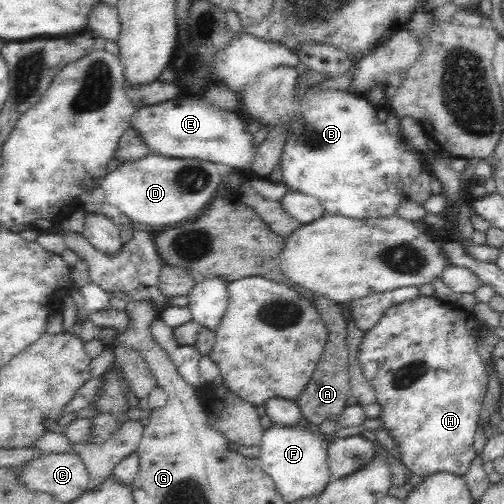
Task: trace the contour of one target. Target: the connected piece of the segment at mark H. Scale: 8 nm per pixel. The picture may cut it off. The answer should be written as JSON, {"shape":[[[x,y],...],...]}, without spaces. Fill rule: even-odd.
{"shape":[[[436,295],[417,296],[386,309],[378,322],[364,332],[357,348],[357,359],[364,378],[375,390],[377,403],[382,407],[380,418],[398,444],[403,464],[411,473],[430,476],[436,472],[452,472],[464,476],[474,458],[474,432],[480,414],[489,376],[484,360],[477,352],[474,340],[480,336],[480,323],[468,309],[453,302],[440,300]]]}

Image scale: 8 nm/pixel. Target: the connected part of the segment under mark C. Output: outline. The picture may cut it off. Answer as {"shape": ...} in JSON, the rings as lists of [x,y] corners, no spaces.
{"shape":[[[54,452],[36,455],[29,461],[16,467],[19,484],[25,486],[30,492],[43,492],[53,496],[60,503],[72,502],[82,491],[85,491],[90,483],[85,464],[76,453]]]}

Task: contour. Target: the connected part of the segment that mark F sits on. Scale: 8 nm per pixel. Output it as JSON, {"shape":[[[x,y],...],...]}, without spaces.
{"shape":[[[272,423],[262,433],[259,449],[257,459],[260,461],[262,471],[274,481],[278,493],[288,503],[322,492],[333,479],[327,463],[327,445],[320,434],[310,426]]]}

